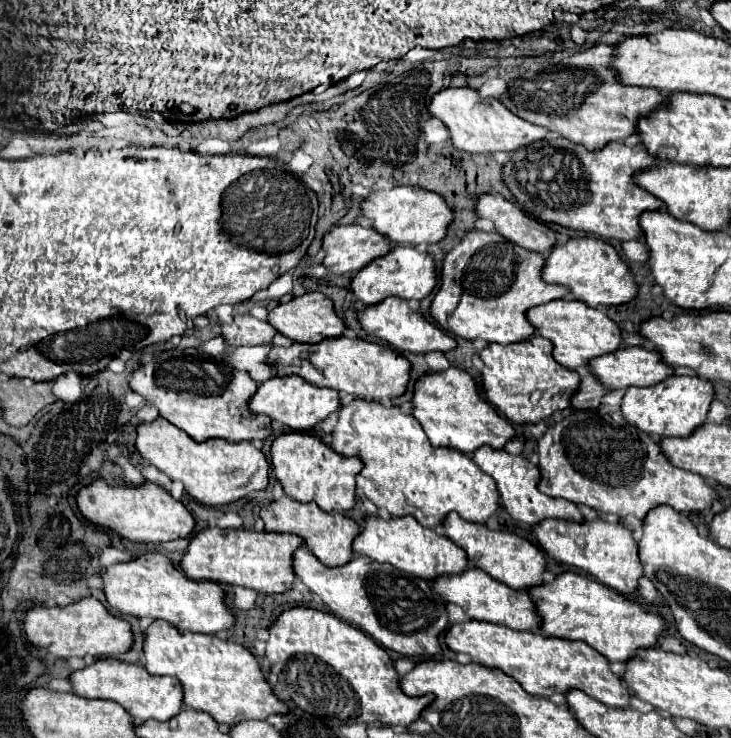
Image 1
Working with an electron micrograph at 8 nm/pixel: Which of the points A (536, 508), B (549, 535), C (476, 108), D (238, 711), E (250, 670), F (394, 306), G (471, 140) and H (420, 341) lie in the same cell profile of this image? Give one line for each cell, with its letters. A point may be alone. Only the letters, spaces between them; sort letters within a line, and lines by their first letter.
A
B
C G
D E
F H

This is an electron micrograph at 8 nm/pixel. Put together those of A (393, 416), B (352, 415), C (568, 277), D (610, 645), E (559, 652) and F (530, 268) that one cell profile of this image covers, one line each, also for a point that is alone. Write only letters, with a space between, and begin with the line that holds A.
A B
C
D
E
F

